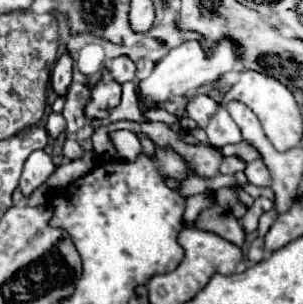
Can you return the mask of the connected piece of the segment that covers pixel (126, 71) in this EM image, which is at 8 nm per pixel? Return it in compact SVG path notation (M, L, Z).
M117 57L117 59L107 61L107 69L109 69L111 77L121 85L135 79L135 63L127 57Z

